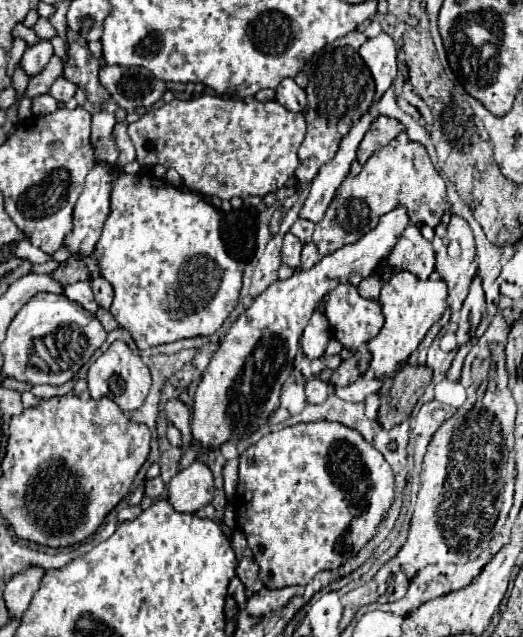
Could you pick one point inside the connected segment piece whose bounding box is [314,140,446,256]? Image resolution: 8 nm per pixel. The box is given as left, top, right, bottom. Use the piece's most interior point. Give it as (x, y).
(400, 174)

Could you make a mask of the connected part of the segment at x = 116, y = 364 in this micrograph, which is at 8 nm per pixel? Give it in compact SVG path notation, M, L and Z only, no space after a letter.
M116 340L110 344L110 348L88 368L88 390L90 390L90 396L94 400L100 400L100 398L110 398L114 400L124 412L132 412L132 410L138 410L146 396L148 396L148 390L150 390L150 384L152 384L152 376L150 376L150 370L148 366L142 362L142 358L132 352L128 348L126 342L122 340Z

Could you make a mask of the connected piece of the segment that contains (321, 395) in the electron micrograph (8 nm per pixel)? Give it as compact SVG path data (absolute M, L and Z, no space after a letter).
M308 380L310 384L306 386L306 396L308 396L308 402L310 404L320 404L326 400L328 392L330 392L330 386L322 384L320 380Z

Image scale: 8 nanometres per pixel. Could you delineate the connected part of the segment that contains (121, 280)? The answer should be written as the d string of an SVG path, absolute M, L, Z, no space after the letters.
M146 172L140 174L120 174L120 178L114 182L112 186L112 212L104 224L100 242L96 244L96 252L92 254L98 262L100 262L100 270L102 270L102 278L106 278L112 288L114 288L114 302L110 306L110 314L116 318L116 322L120 324L120 328L128 330L136 342L136 346L140 350L148 350L152 346L160 346L160 344L168 344L168 342L176 342L182 338L194 338L194 336L212 336L218 332L218 328L224 324L224 320L230 316L230 312L236 308L238 302L238 294L242 288L242 272L236 260L232 260L222 244L220 238L220 212L200 194L190 192L190 190L180 190L156 176L148 176Z

